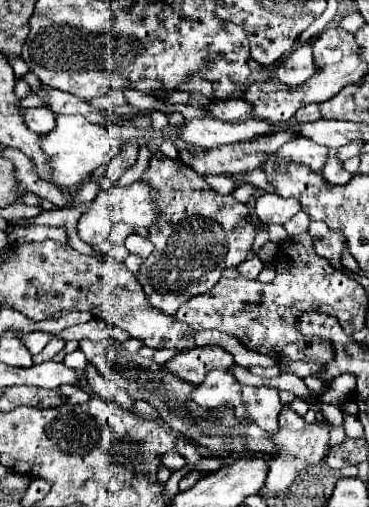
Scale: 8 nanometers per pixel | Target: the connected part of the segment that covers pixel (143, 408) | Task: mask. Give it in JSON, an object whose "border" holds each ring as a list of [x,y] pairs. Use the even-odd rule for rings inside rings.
{"border":[[[138,400],[138,402],[134,402],[134,406],[132,406],[132,410],[136,412],[136,414],[140,414],[142,418],[152,418],[152,420],[160,420],[160,416],[158,416],[158,412],[148,404],[148,402],[144,402],[144,400]]]}

